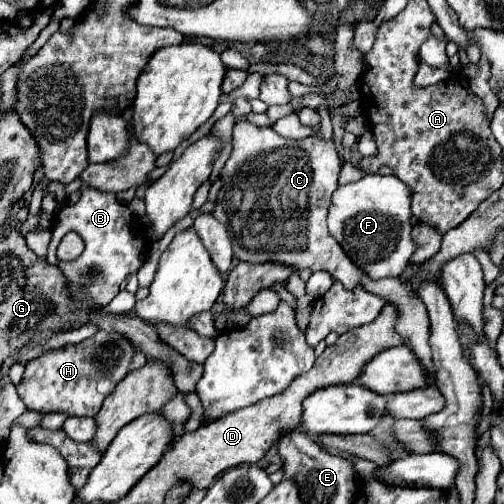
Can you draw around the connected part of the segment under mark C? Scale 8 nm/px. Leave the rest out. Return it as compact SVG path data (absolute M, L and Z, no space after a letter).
M239 120L233 128L231 144L233 152L219 172L223 186L211 214L227 224L235 258L251 264L277 262L293 270L325 270L347 290L355 290L361 284L385 302L393 302L393 306L399 308L397 332L417 356L427 374L427 384L435 386L435 364L429 350L429 316L421 298L417 298L409 282L403 282L401 278L373 280L363 274L327 232L327 210L343 166L333 140L313 136L289 140L279 136L273 128L259 128Z

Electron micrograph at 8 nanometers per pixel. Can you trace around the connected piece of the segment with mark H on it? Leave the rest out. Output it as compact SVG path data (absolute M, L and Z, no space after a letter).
M99 330L81 344L47 352L29 362L21 382L17 384L17 394L25 402L27 410L35 410L39 414L63 412L67 416L95 416L105 396L109 396L127 376L133 356L135 348L125 336Z

